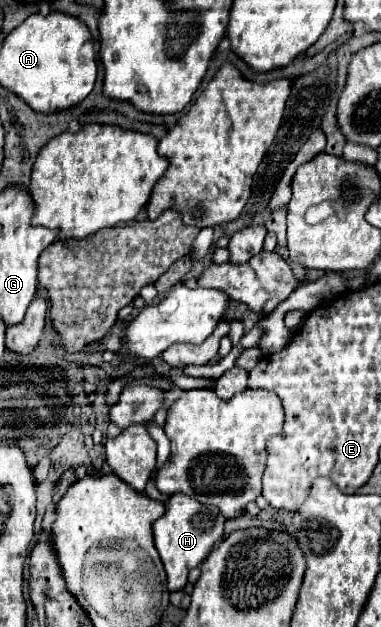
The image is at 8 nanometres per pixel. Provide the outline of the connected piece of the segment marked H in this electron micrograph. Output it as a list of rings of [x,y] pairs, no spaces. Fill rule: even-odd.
[[[174,494],[168,500],[166,514],[158,522],[154,522],[154,544],[162,558],[170,592],[182,590],[186,586],[188,570],[200,566],[214,544],[224,536],[224,522],[226,518],[218,508],[210,504],[200,504],[186,494]]]

